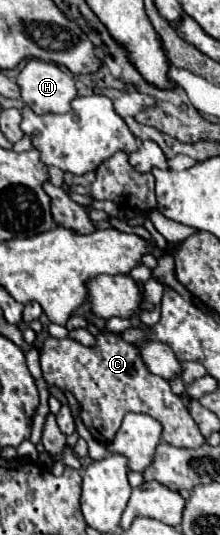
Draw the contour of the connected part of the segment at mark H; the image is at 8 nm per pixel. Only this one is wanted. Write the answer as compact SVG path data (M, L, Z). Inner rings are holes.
M29 60L17 76L21 100L37 114L65 114L77 96L75 80L57 64Z

